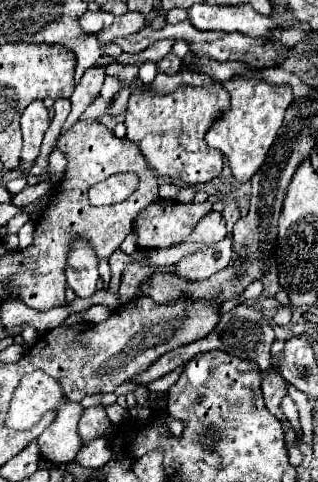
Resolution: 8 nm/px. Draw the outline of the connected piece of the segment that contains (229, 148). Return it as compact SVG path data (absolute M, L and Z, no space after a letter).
M235 77L225 81L223 87L231 95L231 109L215 121L205 135L205 141L209 147L219 149L227 157L233 177L241 183L247 183L263 165L267 151L275 141L279 127L283 125L283 115L293 103L293 93L289 85L267 85L255 77Z

